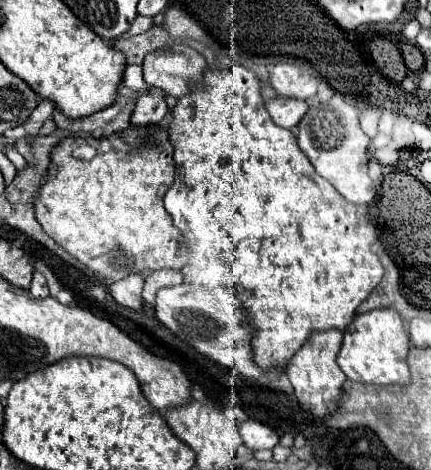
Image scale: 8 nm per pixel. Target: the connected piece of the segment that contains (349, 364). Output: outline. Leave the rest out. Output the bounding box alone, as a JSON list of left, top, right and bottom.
[337,309,411,387]

